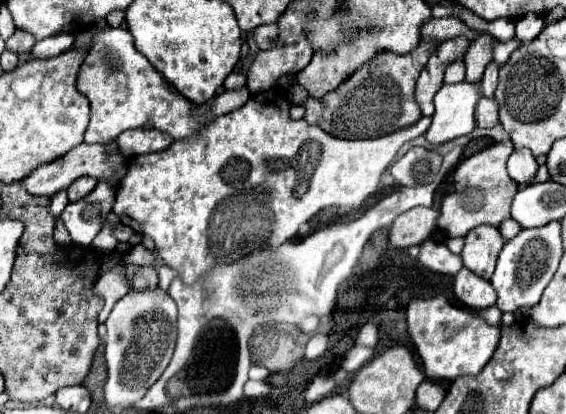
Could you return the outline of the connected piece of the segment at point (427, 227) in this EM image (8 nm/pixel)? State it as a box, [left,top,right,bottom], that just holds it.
[388,207,438,249]

